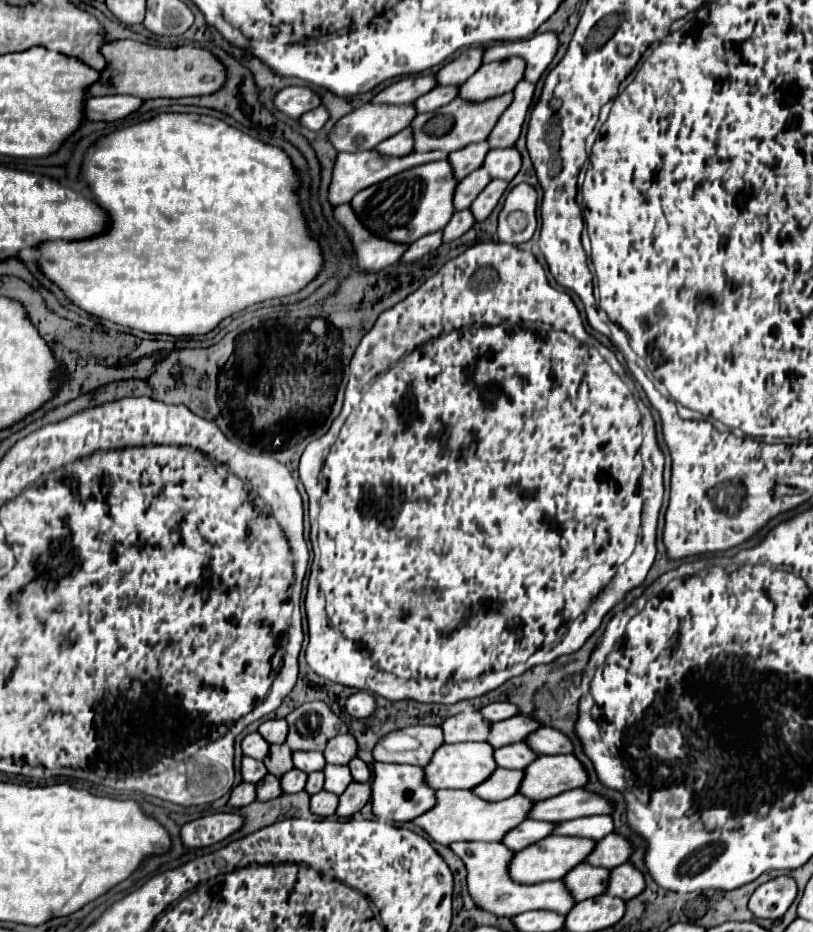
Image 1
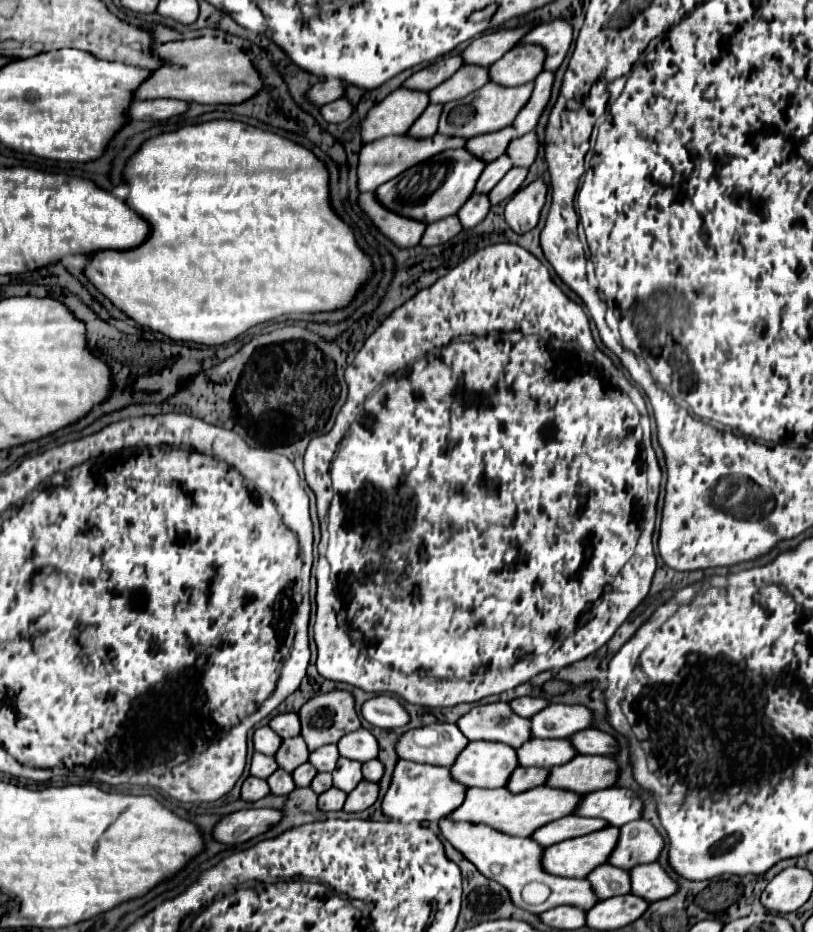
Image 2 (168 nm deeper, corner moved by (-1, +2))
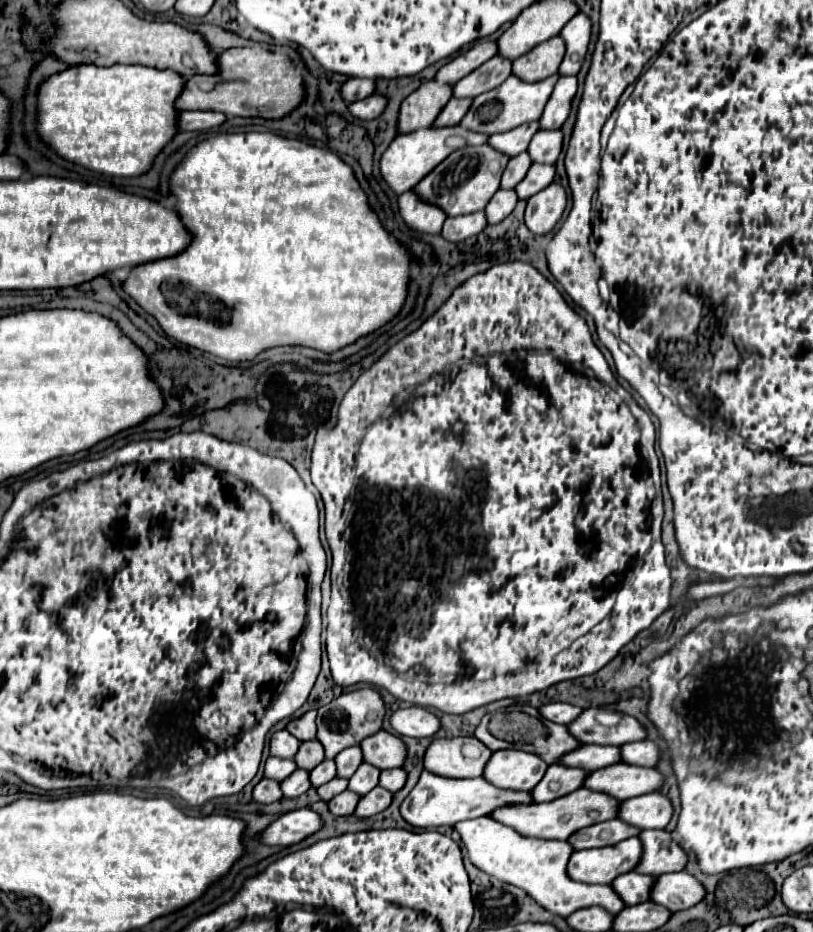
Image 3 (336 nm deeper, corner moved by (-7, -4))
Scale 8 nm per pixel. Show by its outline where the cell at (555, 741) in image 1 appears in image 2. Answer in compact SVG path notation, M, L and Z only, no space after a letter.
M586 729L570 737L572 745L578 749L578 753L586 755L614 755L618 753L618 741L600 729Z

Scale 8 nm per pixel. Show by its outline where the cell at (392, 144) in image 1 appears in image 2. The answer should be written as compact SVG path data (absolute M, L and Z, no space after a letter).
M428 105L426 111L416 119L416 123L410 127L410 135L412 137L432 137L438 129L438 121L440 121L440 113L442 113L444 105Z

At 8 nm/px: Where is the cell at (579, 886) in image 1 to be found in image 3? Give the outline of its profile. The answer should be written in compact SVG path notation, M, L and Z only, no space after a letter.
M630 871L626 875L618 875L618 879L614 879L612 887L626 905L636 905L636 903L650 899L652 883L654 883L654 877Z

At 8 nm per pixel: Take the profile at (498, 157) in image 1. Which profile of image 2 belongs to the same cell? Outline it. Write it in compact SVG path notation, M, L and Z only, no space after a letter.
M530 131L522 137L512 139L512 143L506 149L506 155L512 159L514 167L530 167L538 155L538 135L536 131Z

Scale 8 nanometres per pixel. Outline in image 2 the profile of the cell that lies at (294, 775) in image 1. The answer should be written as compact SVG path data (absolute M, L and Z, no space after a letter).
M304 763L304 765L300 765L292 775L294 775L294 783L296 783L296 787L308 787L310 783L312 783L312 779L316 777L316 769L314 769L314 765L312 763Z

